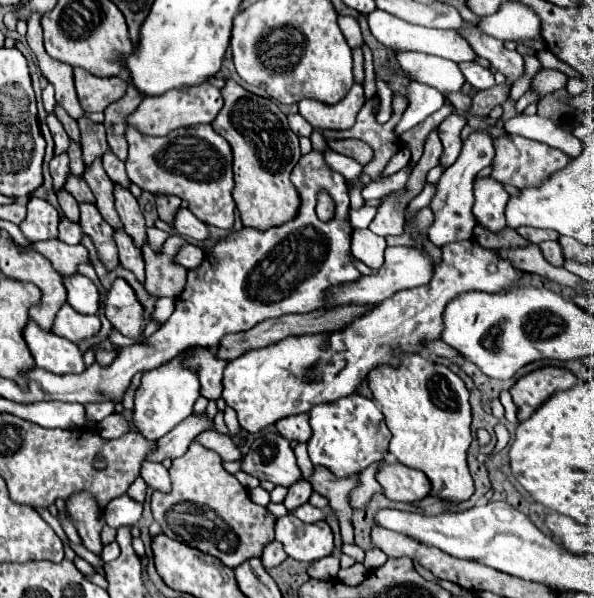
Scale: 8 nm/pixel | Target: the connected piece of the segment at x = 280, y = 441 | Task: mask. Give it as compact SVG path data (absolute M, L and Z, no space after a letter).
M265 430L255 438L241 462L241 470L257 480L269 480L285 488L303 478L289 442L273 430Z

